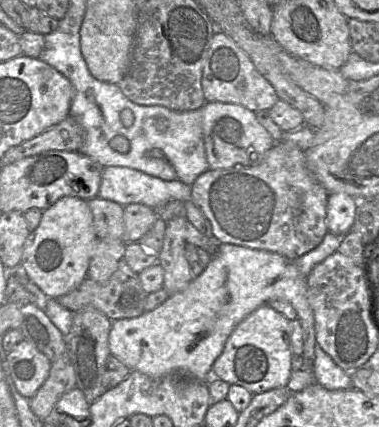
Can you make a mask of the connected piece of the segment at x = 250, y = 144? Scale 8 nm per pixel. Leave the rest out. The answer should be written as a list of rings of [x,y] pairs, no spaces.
[[[206,102],[203,109],[203,138],[209,169],[229,169],[235,165],[258,165],[275,145],[268,131],[257,121],[255,112],[236,104]]]

